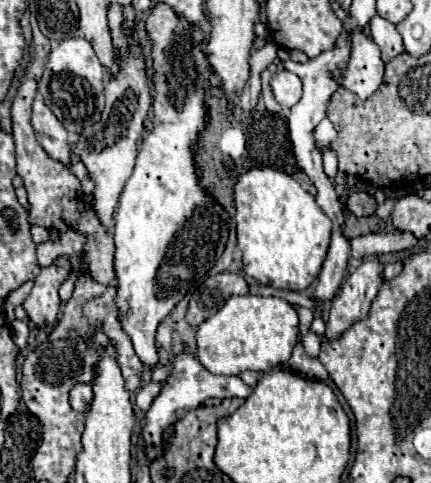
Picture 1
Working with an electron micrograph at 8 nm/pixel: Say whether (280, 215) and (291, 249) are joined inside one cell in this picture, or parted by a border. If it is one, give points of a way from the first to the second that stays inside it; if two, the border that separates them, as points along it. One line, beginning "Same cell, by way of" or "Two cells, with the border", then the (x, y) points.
Same cell, by way of (271, 237)

